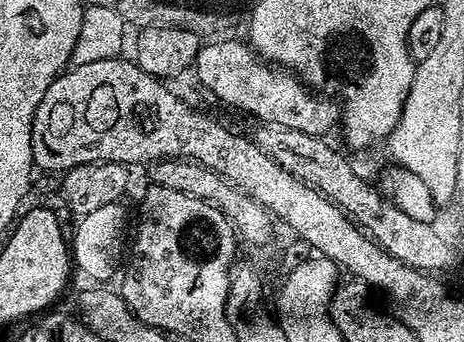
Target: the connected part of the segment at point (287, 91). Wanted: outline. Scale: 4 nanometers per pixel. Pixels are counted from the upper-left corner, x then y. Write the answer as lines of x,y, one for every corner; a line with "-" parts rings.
226,37
221,41
210,41
207,45
199,46
198,62
196,64
196,72
198,71
198,79
223,103
226,107
235,107
238,111
243,111
246,115
251,115
251,120
259,123
271,123
272,125
280,125
284,129
300,129
300,133
308,133
319,137
329,136
329,131
337,126
340,119
340,107
334,101
322,101
326,103
318,103
319,96
311,93
306,84
294,74
284,67
271,65
267,60
261,58
257,51
250,46
249,42
238,39
230,39
234,37

